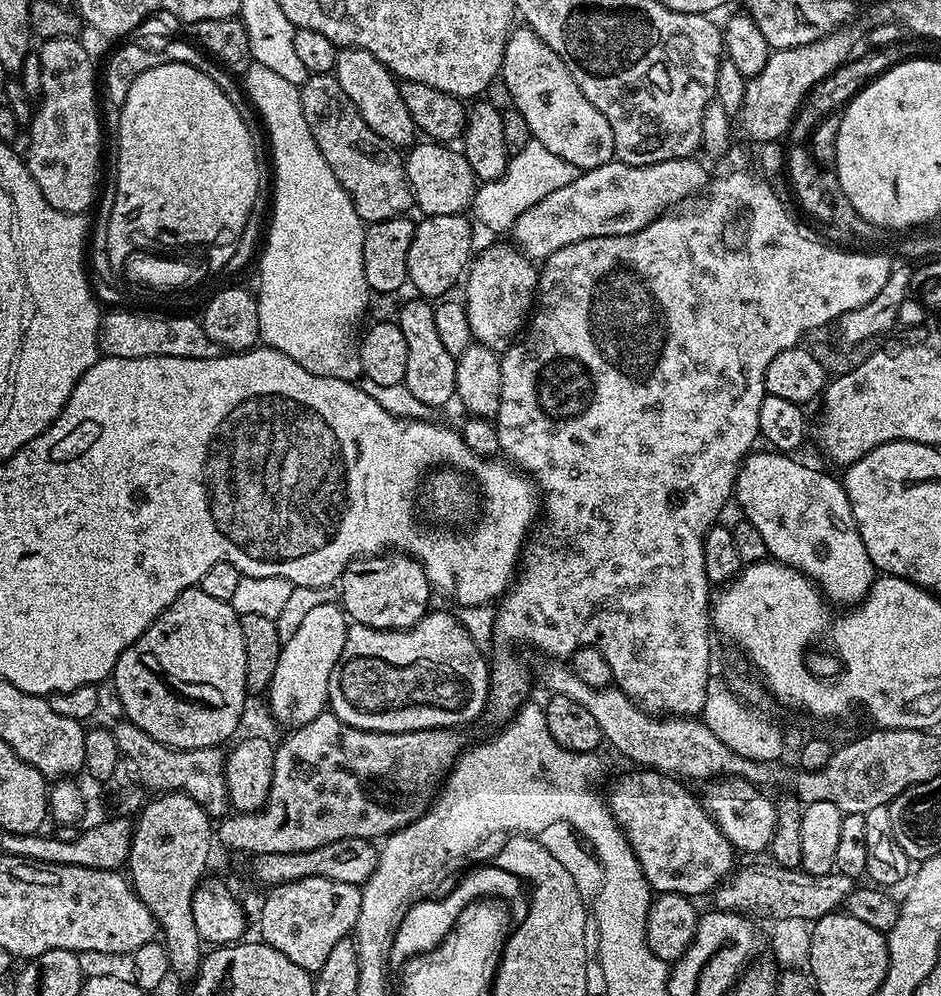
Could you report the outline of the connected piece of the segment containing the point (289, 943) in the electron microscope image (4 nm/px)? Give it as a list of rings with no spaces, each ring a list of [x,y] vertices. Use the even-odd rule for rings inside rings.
[[[303,876],[294,882],[278,884],[267,889],[268,897],[260,908],[260,936],[263,943],[268,944],[278,954],[286,954],[290,962],[302,966],[309,974],[319,972],[322,962],[330,958],[330,950],[338,946],[338,942],[349,939],[353,935],[358,914],[362,910],[361,885],[350,882],[334,882],[334,878]]]

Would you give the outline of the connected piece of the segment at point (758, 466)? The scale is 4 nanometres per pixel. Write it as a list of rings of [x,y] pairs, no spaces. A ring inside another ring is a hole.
[[[775,450],[753,451],[740,462],[734,485],[735,503],[740,503],[743,519],[749,520],[766,541],[766,550],[773,561],[786,564],[797,572],[803,572],[833,605],[855,606],[872,589],[872,581],[878,569],[872,565],[870,554],[862,542],[862,534],[856,525],[852,507],[843,483],[808,464],[799,464],[791,455]]]

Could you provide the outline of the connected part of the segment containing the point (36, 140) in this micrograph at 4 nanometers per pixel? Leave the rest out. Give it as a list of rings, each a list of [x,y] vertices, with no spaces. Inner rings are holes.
[[[63,36],[57,40],[45,40],[39,45],[41,47],[38,48],[38,53],[41,60],[42,94],[39,103],[35,105],[31,121],[26,128],[26,136],[28,132],[26,163],[38,190],[42,190],[42,198],[46,198],[46,202],[50,202],[50,206],[54,206],[54,210],[62,210],[73,214],[87,213],[87,208],[96,200],[96,183],[100,180],[100,147],[104,144],[104,132],[100,129],[100,108],[96,105],[96,96],[98,100],[98,64],[96,68],[91,54],[79,44],[80,42],[79,39]]]

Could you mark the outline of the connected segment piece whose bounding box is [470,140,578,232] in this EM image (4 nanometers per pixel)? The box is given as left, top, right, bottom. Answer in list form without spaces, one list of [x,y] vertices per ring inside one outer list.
[[[532,140],[520,152],[511,153],[508,169],[500,180],[485,180],[476,189],[472,198],[471,211],[476,211],[475,219],[485,224],[492,232],[511,229],[523,212],[530,210],[538,202],[542,202],[554,190],[566,186],[566,182],[573,180],[578,169],[570,162],[558,158],[558,154],[550,154],[546,146],[537,140]]]

